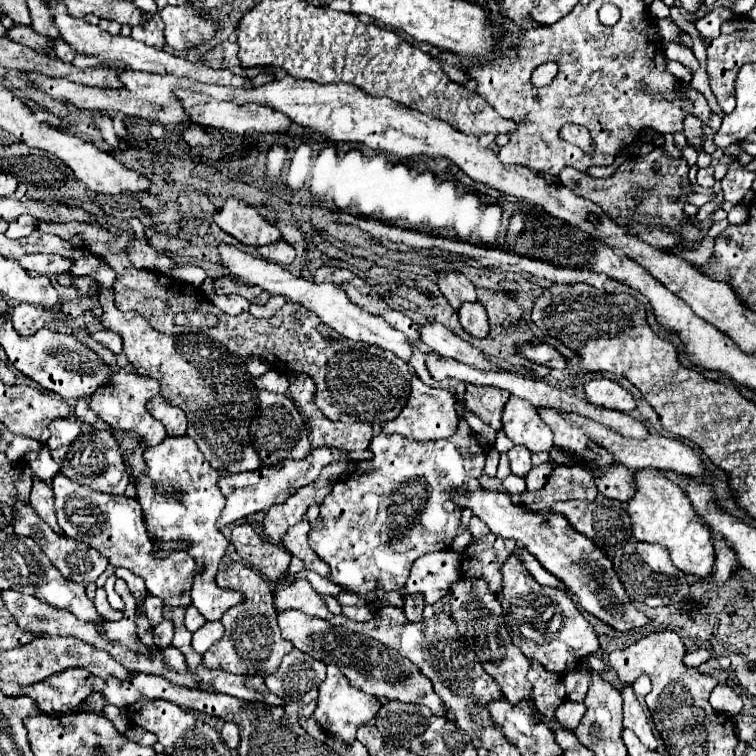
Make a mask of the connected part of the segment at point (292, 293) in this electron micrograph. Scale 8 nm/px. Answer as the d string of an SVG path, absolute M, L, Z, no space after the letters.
M220 243L218 245L218 255L220 255L222 269L230 277L238 279L240 283L258 285L264 291L268 291L270 295L282 295L282 297L286 297L292 303L304 305L306 309L314 311L320 317L322 323L326 323L328 327L332 327L334 331L338 331L346 339L364 341L364 343L370 343L370 345L378 345L382 349L388 349L388 351L396 353L404 361L410 359L412 347L408 345L408 339L400 331L392 329L382 317L370 315L370 313L362 311L358 305L354 305L338 285L334 285L334 283L314 283L314 281L306 281L304 277L294 277L282 265L272 263L272 261L266 261L266 259L260 259L260 257L254 257L254 255L248 255L248 253L244 253L238 247L228 245L228 243Z

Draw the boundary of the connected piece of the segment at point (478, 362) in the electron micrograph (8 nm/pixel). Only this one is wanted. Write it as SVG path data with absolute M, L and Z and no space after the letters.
M440 323L420 327L420 337L432 351L444 357L472 365L476 369L498 369L498 365L492 363L484 353L480 353L480 349L476 349L474 345L470 345L468 341L464 341L462 337L458 337Z

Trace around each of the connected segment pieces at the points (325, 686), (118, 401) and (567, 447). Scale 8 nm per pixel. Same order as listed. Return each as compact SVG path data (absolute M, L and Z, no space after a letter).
M328 665L328 675L318 689L320 689L320 697L318 697L318 705L314 709L314 719L324 729L324 733L328 733L334 739L340 739L348 745L352 741L356 741L358 727L376 719L376 713L380 711L380 705L382 705L376 697L360 693L360 689L352 687L336 665Z
M114 371L110 375L108 385L100 385L100 389L96 389L96 393L90 397L90 409L102 421L112 425L114 431L136 431L142 439L142 445L152 447L152 445L162 443L166 437L164 425L158 419L154 419L146 409L148 401L156 395L160 395L160 383L156 379L140 377L140 373L136 371L130 371L130 373Z
M538 409L538 413L546 421L546 425L552 429L556 447L560 447L564 451L572 451L578 459L584 459L592 465L606 465L606 463L614 461L614 457L610 453L606 453L596 443L592 443L582 429L568 425L568 422L562 419L556 411Z

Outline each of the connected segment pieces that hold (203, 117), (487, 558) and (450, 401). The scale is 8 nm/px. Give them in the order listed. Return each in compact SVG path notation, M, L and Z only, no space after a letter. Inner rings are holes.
M178 91L176 93L186 111L190 113L192 121L194 123L200 123L204 127L216 127L216 129L228 129L228 131L234 131L234 133L240 133L240 135L248 135L248 133L284 133L292 121L282 115L280 111L274 111L270 107L264 107L264 105L254 105L254 103L248 103L248 105L230 105L230 103L222 103L222 101L206 101L204 95L198 95L198 93L190 93L190 91Z
M478 517L470 519L468 529L474 539L462 551L462 575L486 577L492 593L498 593L502 585L502 563L510 553L514 553L516 541L496 537Z
M418 375L412 377L412 393L408 397L408 403L404 405L404 409L400 411L400 415L392 421L386 421L382 425L382 433L398 433L406 439L416 439L416 441L432 441L432 439L444 439L450 437L456 427L458 427L458 415L454 409L456 397L452 393L448 393L446 389L434 389L428 387L420 381Z

